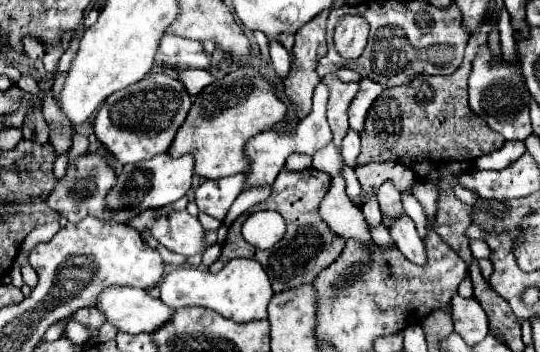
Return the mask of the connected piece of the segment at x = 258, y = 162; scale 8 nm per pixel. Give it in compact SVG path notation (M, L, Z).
M321 80L319 86L315 88L315 94L313 94L311 114L307 118L303 118L293 132L267 130L267 132L253 136L253 140L249 140L249 144L245 144L245 156L249 160L249 170L245 172L245 176L249 176L249 180L245 182L245 190L255 188L255 186L273 186L273 180L277 178L279 170L285 166L285 160L291 152L301 152L301 154L311 156L331 142L331 130L329 130L327 116L325 116L327 100L329 100L329 90L327 90L327 84Z

